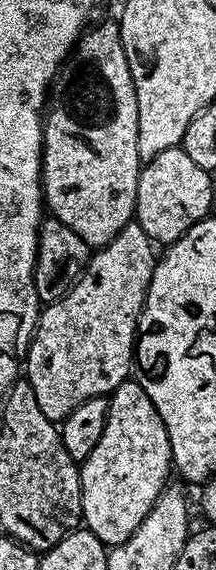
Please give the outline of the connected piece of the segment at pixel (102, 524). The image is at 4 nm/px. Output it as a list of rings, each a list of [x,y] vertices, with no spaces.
[[[136,380],[120,383],[109,395],[109,400],[104,436],[100,436],[100,444],[92,448],[92,456],[81,463],[80,469],[85,529],[92,531],[107,547],[112,547],[128,540],[128,536],[140,528],[150,505],[156,504],[161,490],[168,485],[166,477],[172,474],[168,465],[172,448],[166,438],[164,420],[160,420],[156,412],[156,404],[148,400],[148,392],[144,392]]]

